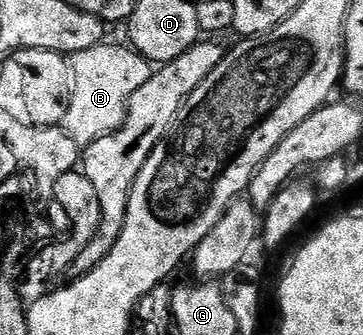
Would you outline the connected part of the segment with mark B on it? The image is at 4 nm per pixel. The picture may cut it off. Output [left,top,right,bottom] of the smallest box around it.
[64,43,151,147]

